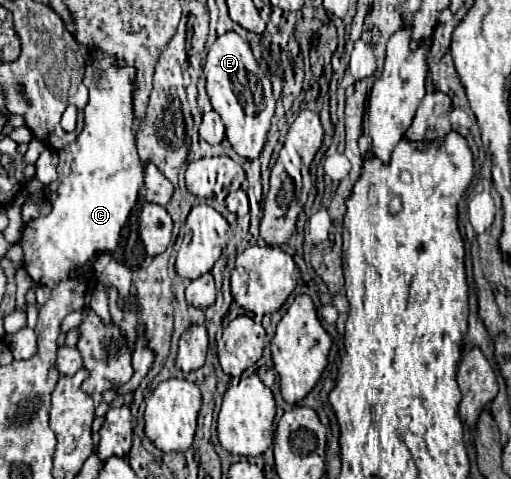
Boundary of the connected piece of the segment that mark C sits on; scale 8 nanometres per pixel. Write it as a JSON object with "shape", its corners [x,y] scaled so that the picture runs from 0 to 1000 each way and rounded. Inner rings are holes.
{"shape":[[[192,100],[176,104],[164,154],[164,175],[172,180],[164,267],[133,309],[114,317],[114,376],[90,392],[102,443],[55,463],[39,501],[47,559],[78,597],[102,601],[192,526],[223,526],[235,505],[235,480],[266,430],[274,388],[282,388],[282,351],[274,347],[262,288],[262,163],[262,138],[235,138],[223,117],[207,117]]]}

